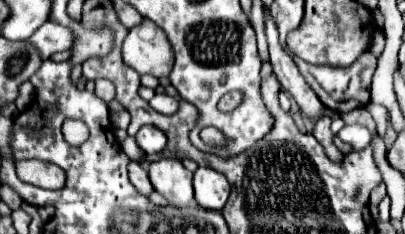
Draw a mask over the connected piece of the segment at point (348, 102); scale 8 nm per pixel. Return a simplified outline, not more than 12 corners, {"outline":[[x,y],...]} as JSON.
{"outline":[[376,56],[314,66],[294,58],[306,80],[328,80],[338,112],[370,100]]}

